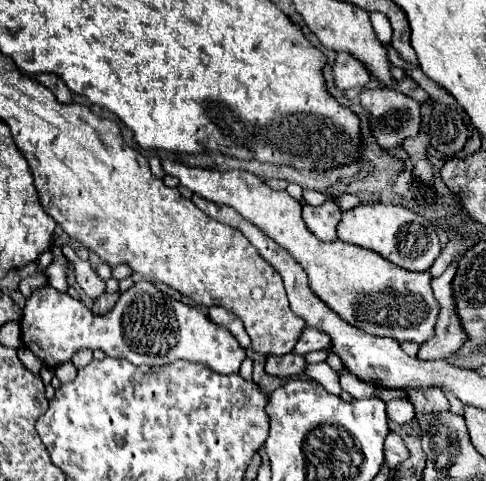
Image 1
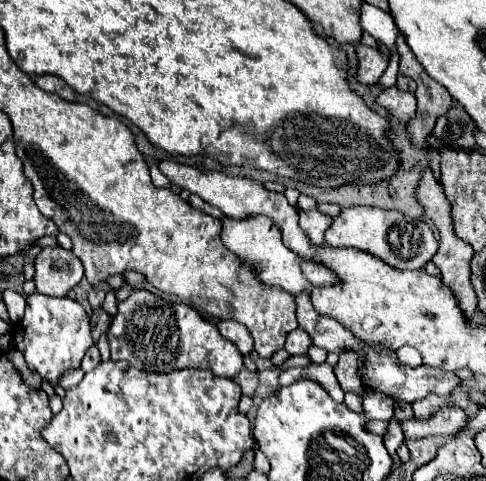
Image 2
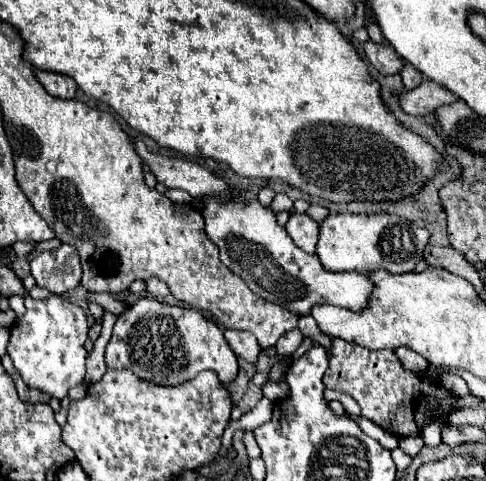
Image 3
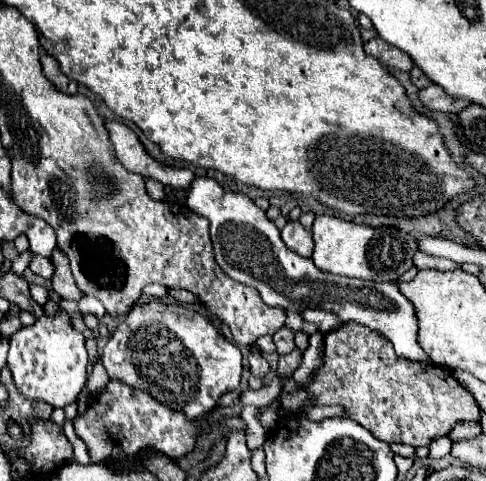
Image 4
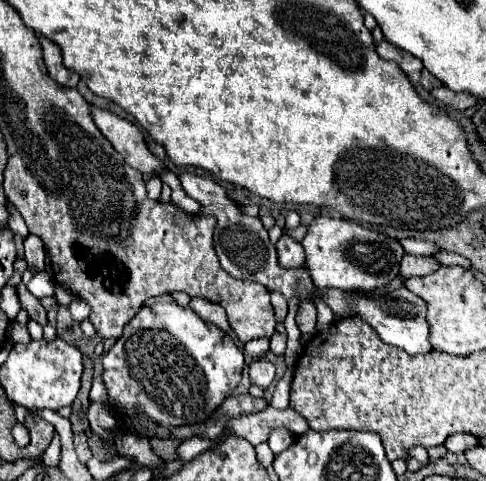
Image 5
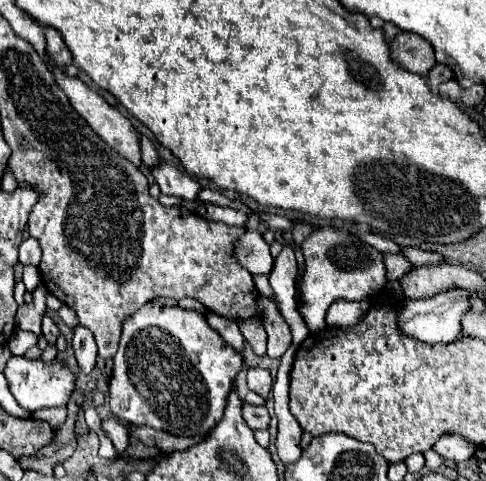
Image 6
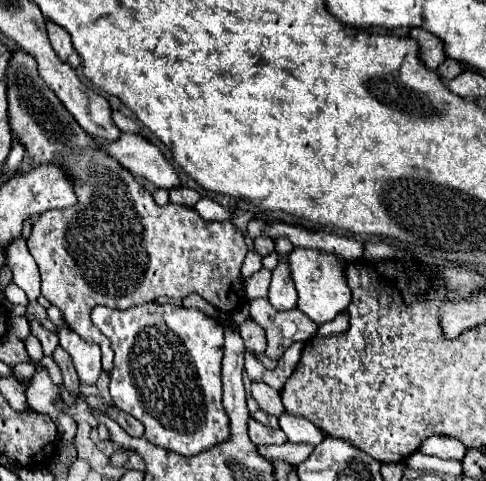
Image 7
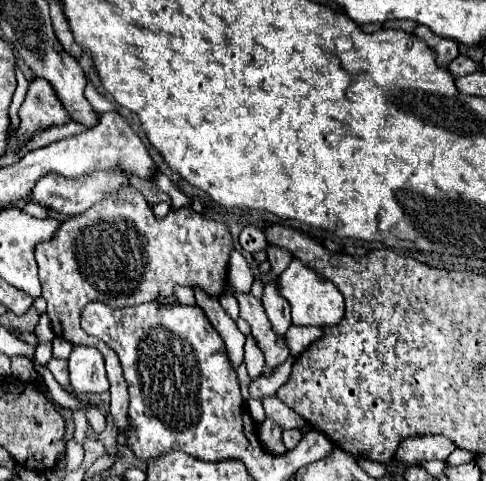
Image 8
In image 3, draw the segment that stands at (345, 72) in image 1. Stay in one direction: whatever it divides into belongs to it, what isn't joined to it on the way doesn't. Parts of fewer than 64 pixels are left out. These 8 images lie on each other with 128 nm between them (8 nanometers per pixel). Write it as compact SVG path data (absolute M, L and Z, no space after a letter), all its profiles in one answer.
M368 40L368 42L364 44L364 52L366 52L370 64L372 64L380 74L384 74L384 76L388 76L388 74L398 74L400 68L404 66L402 60L396 56L396 52L394 52L394 50L390 48L390 44L386 44L386 42L376 44L376 42Z

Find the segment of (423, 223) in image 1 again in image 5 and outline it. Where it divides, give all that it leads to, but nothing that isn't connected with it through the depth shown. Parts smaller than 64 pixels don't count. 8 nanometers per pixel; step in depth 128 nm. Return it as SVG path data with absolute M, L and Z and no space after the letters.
M318 216L312 220L306 238L306 266L312 272L316 288L360 288L374 290L386 286L400 272L400 260L406 254L402 244L394 238L368 230L356 222L332 216Z

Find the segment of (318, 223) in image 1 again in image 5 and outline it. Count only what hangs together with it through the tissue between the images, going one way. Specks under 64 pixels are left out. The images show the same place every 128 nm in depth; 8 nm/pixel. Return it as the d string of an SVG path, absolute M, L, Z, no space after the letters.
M286 232L280 236L280 240L276 242L278 248L278 256L280 256L280 264L284 268L294 268L294 266L302 266L306 262L306 254L300 242L292 240Z

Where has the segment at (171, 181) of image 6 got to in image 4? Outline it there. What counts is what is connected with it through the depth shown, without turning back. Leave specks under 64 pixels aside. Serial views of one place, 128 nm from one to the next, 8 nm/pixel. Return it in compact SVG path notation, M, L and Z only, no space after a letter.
M196 178L188 190L188 202L192 204L192 212L210 220L210 240L218 266L230 278L256 288L264 304L294 312L304 312L306 308L336 312L342 322L358 322L384 334L384 338L394 344L398 356L416 362L430 362L416 344L416 314L412 312L412 304L400 296L396 282L368 282L318 270L310 258L296 254L282 242L280 230L268 220L266 212L254 204L254 200L242 192L224 190L212 178Z

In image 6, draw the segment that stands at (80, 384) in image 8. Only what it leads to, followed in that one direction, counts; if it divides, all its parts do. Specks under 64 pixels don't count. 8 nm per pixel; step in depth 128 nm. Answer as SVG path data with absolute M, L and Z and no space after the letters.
M76 326L72 346L74 346L80 370L84 374L90 374L96 364L96 356L98 356L98 348L96 348L92 332L88 332L88 328L84 328L84 326Z

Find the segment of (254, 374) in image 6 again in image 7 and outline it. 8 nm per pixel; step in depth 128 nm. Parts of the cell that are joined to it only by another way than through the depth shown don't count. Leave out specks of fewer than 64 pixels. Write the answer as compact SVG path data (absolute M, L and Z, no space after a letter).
M252 382L252 398L258 402L258 406L266 414L280 416L284 412L284 406L282 406L282 400L280 400L280 392L270 388L264 382Z

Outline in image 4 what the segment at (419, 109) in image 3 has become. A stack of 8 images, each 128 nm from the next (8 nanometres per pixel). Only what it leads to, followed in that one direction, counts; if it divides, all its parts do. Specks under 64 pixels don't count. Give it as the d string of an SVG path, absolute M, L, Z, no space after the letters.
M430 84L426 88L422 88L418 92L418 98L422 102L424 108L428 110L438 110L438 112L448 112L448 114L456 114L460 110L464 110L470 102L464 98L452 98L450 94L444 92L444 88L440 88L438 84Z

